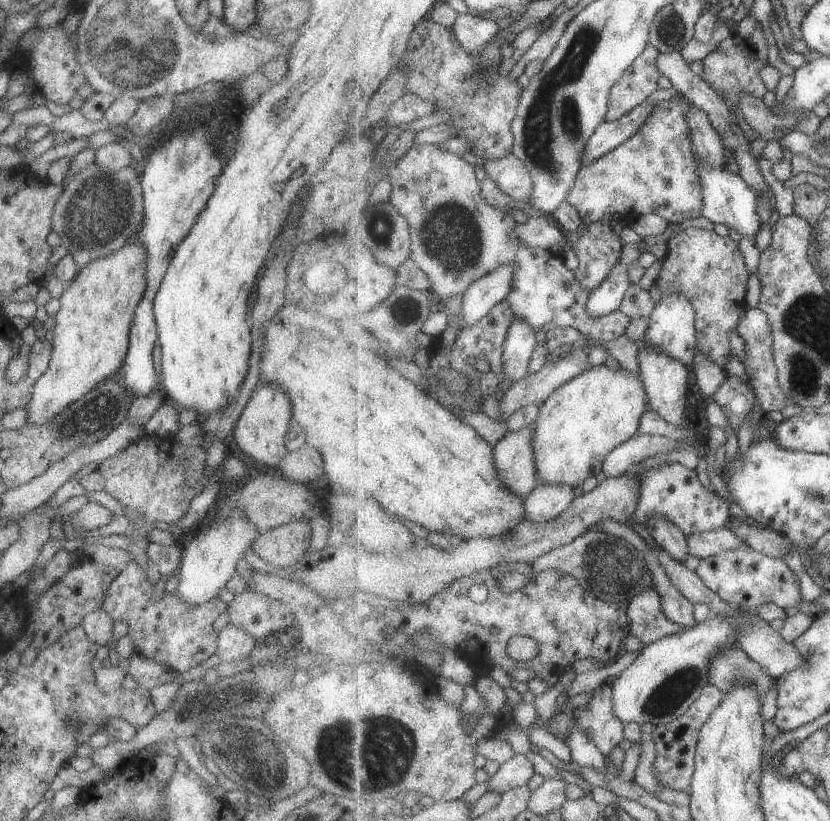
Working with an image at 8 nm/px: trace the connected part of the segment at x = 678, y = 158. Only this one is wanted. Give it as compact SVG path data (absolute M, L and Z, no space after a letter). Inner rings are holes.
M673 97L659 102L655 108L654 113L636 135L605 156L583 164L577 173L577 180L568 194L567 201L577 208L585 224L596 223L605 214L611 213L612 216L623 216L625 219L633 214L633 220L643 214L654 213L669 224L681 224L683 220L703 216L702 182L698 173L697 156L692 146L692 128L687 116L690 106L687 101Z

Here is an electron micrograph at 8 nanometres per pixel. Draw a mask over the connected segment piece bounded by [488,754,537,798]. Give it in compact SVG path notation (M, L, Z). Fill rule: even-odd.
M516 754L511 760L500 765L497 772L489 778L488 791L494 791L502 798L506 792L527 785L535 776L537 774L528 755Z

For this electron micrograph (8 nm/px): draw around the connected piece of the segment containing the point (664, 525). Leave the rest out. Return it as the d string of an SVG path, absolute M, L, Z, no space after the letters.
M655 515L648 520L648 529L661 548L682 563L690 554L688 536L672 520L665 515Z

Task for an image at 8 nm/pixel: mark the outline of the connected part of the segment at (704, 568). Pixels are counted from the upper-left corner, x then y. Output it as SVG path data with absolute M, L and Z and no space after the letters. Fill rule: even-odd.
M750 546L701 559L695 571L723 600L751 613L765 603L778 604L789 612L795 611L798 605L803 606L801 582L797 580L795 572L779 557L760 553Z

